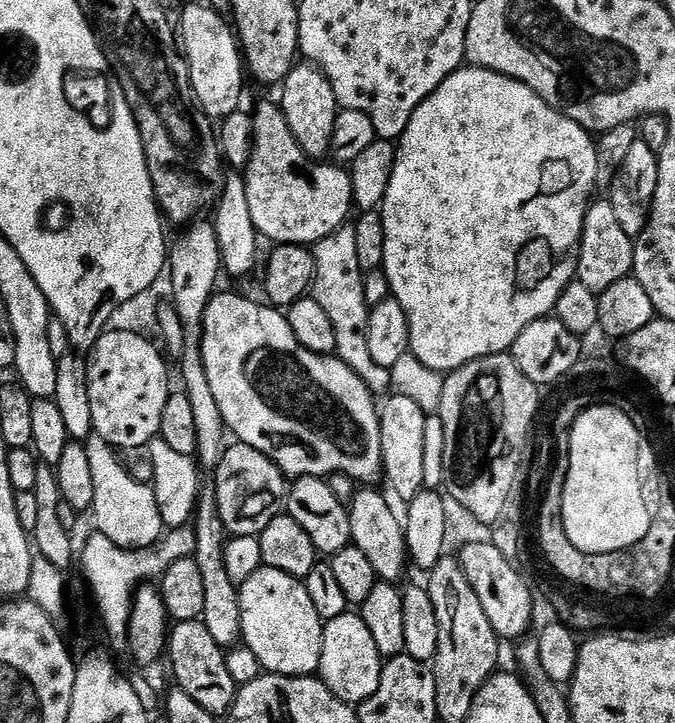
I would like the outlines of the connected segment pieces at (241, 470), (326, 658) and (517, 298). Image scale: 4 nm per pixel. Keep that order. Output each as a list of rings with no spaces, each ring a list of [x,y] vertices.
[[[232,442],[229,448],[227,445],[221,451],[214,475],[216,475],[214,503],[221,529],[229,537],[259,537],[261,529],[269,522],[269,513],[273,511],[271,508],[278,504],[278,497],[286,484],[280,467],[270,458],[266,458],[266,454],[254,450],[250,445]]]
[[[344,612],[323,625],[324,637],[320,639],[319,679],[330,691],[349,706],[358,706],[378,688],[382,657],[370,638],[370,630],[363,615]]]
[[[461,66],[456,71],[449,73],[447,78],[442,81],[439,86],[422,101],[417,108],[412,111],[403,132],[398,137],[398,143],[395,145],[395,160],[392,166],[392,173],[389,175],[388,188],[385,190],[382,215],[384,224],[384,260],[382,265],[382,273],[388,279],[388,284],[392,287],[395,303],[400,305],[400,309],[406,314],[408,319],[408,344],[410,345],[411,355],[415,356],[426,367],[432,368],[433,371],[441,374],[453,372],[454,369],[468,364],[472,360],[480,360],[483,356],[494,356],[504,354],[511,349],[513,342],[518,338],[518,334],[522,334],[522,330],[526,330],[526,326],[530,326],[536,320],[547,317],[549,313],[555,309],[556,299],[560,296],[560,292],[564,289],[565,281],[561,280],[544,280],[556,268],[556,260],[560,260],[564,255],[571,253],[577,247],[580,231],[584,225],[584,213],[586,205],[589,203],[588,190],[592,186],[594,178],[594,170],[596,171],[595,145],[593,137],[581,126],[576,124],[570,118],[566,118],[558,110],[551,108],[541,96],[534,94],[534,90],[530,90],[530,86],[526,86],[522,82],[510,79],[500,72],[491,72],[489,68],[477,68],[475,66]]]

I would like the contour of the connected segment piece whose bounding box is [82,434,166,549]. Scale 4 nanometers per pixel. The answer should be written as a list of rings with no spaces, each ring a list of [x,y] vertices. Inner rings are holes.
[[[92,434],[83,441],[82,456],[86,461],[86,476],[92,479],[92,516],[96,519],[95,531],[101,532],[116,543],[120,548],[135,549],[154,545],[165,535],[166,527],[160,517],[153,489],[147,483],[135,480],[126,469],[120,465],[117,449],[106,442],[106,438]]]

